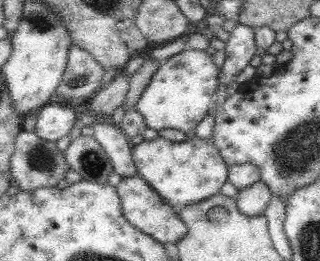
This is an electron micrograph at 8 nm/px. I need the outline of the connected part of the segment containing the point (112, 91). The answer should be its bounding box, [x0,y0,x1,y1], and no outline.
[77,71,130,128]

